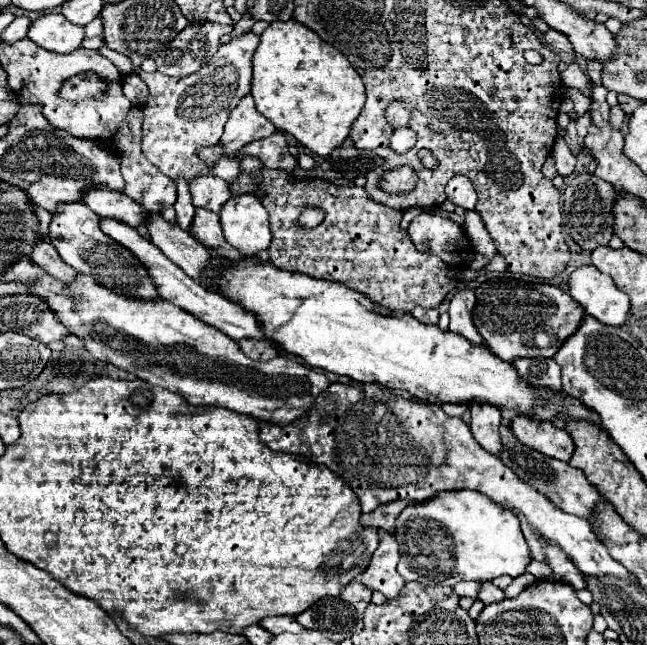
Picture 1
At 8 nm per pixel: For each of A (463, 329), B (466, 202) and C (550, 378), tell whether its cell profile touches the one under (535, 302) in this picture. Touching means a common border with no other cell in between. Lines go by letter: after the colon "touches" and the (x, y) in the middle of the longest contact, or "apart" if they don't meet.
A: touches (473, 320)
B: apart
C: touches (533, 357)

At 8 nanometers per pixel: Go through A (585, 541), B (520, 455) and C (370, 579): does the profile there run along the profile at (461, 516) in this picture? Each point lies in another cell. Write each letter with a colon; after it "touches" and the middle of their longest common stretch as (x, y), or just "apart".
A: touches (475, 491)
B: apart
C: touches (399, 558)

